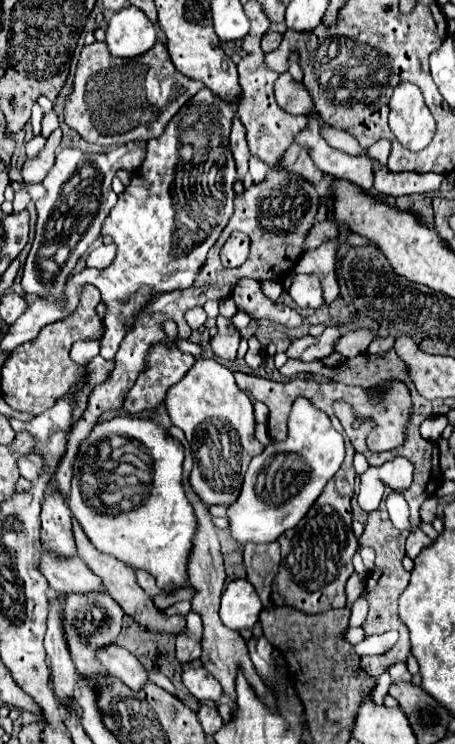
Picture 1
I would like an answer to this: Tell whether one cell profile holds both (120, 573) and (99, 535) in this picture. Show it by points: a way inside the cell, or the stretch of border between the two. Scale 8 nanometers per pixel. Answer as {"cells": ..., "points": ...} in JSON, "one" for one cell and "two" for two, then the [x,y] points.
{"cells":"two","points":[[72,517],[79,521],[80,527],[84,530],[84,535],[87,535],[91,544],[99,552],[114,556],[134,569]]}

